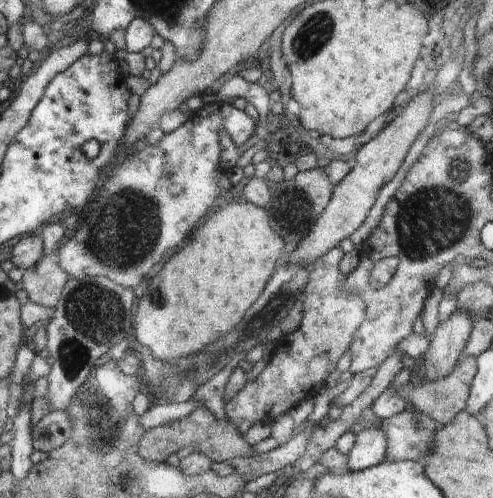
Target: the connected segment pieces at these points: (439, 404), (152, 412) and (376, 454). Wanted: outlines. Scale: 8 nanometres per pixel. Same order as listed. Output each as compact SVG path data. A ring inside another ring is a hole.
M465 356L460 358L456 366L444 378L437 381L429 381L423 384L412 385L407 380L408 386L404 385L402 396L408 398L407 405L428 415L441 425L448 424L455 416L467 406L470 385L477 371L477 357Z
M192 399L185 403L158 404L152 402L148 411L142 415L141 425L148 430L155 426L170 424L188 416L198 406L203 406L203 404Z
M368 425L355 434L355 443L347 454L346 469L361 471L376 466L387 456L387 434L378 425Z

